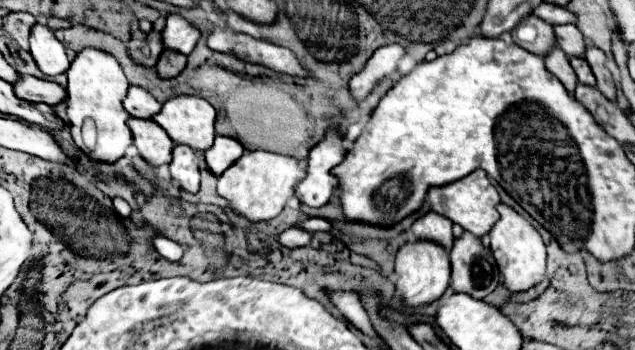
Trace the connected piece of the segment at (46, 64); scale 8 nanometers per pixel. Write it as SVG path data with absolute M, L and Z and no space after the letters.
M36 23L32 29L30 53L38 69L50 77L66 73L70 67L70 61L66 57L62 43L54 37L54 33L48 27L42 27L40 23Z

